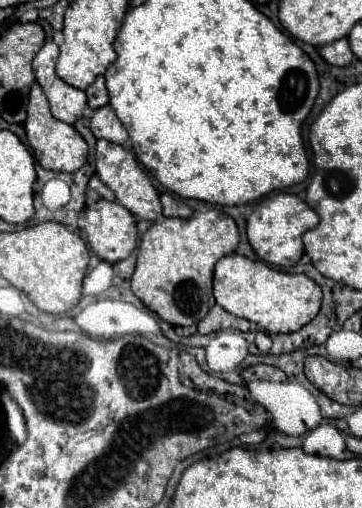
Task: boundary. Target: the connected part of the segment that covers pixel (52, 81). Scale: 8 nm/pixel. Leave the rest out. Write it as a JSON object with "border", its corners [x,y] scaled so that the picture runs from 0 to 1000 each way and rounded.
{"border":[[[149,79],[122,83],[110,102],[94,110],[88,134],[99,146],[99,161],[116,169],[144,224],[188,244],[204,244],[215,232],[227,232],[227,217],[238,209],[238,185],[227,177],[199,173],[193,165],[171,161],[155,142],[155,114],[160,114],[160,87]]]}

